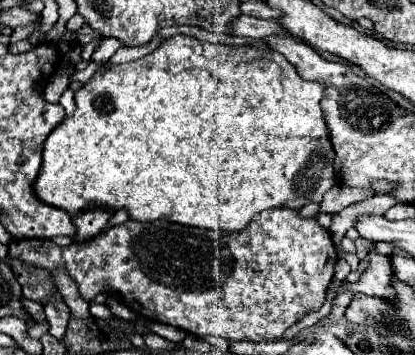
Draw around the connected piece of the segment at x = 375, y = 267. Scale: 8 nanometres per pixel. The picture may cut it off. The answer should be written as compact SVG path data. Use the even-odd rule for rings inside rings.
M369 247L367 255L369 255L369 267L367 267L367 271L361 275L361 279L357 283L346 284L333 277L328 291L334 291L336 294L345 291L357 291L357 293L379 297L379 299L395 301L397 295L395 295L393 285L391 285L393 283L391 257L375 253L373 247Z

